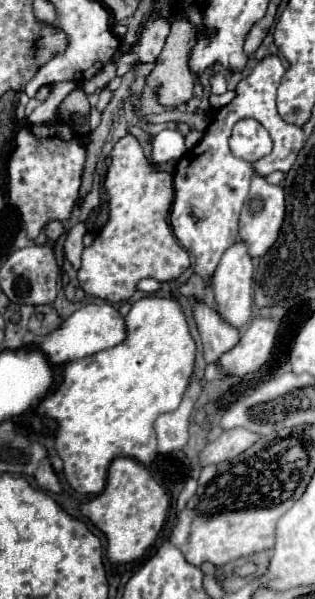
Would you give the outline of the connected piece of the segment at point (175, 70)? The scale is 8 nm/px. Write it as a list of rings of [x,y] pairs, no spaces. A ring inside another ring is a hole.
[[[177,19],[173,21],[171,33],[165,41],[165,47],[155,63],[155,69],[151,71],[151,75],[147,77],[147,83],[151,89],[155,89],[155,93],[159,95],[161,101],[165,101],[165,107],[177,107],[187,103],[193,97],[193,85],[195,85],[195,77],[191,77],[191,71],[187,67],[187,55],[191,51],[191,47],[195,45],[195,31],[191,27],[189,21],[185,19]]]

